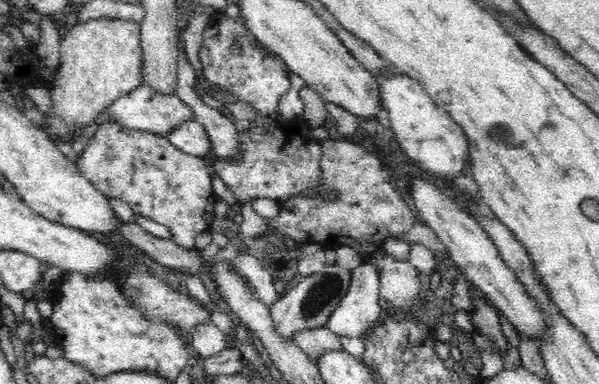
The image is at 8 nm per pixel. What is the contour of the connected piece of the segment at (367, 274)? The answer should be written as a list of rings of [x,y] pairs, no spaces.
[[[368,263],[355,267],[350,277],[350,289],[342,302],[334,309],[332,315],[327,320],[327,326],[338,336],[364,337],[368,329],[372,329],[383,318],[383,312],[379,305],[381,289],[380,270],[376,266]]]

